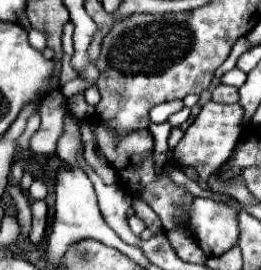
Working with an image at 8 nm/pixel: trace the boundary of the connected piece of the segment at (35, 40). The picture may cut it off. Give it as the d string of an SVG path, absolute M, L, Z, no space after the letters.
M30 29L28 32L29 43L35 49L43 51L46 48L46 37L45 34L36 29Z

